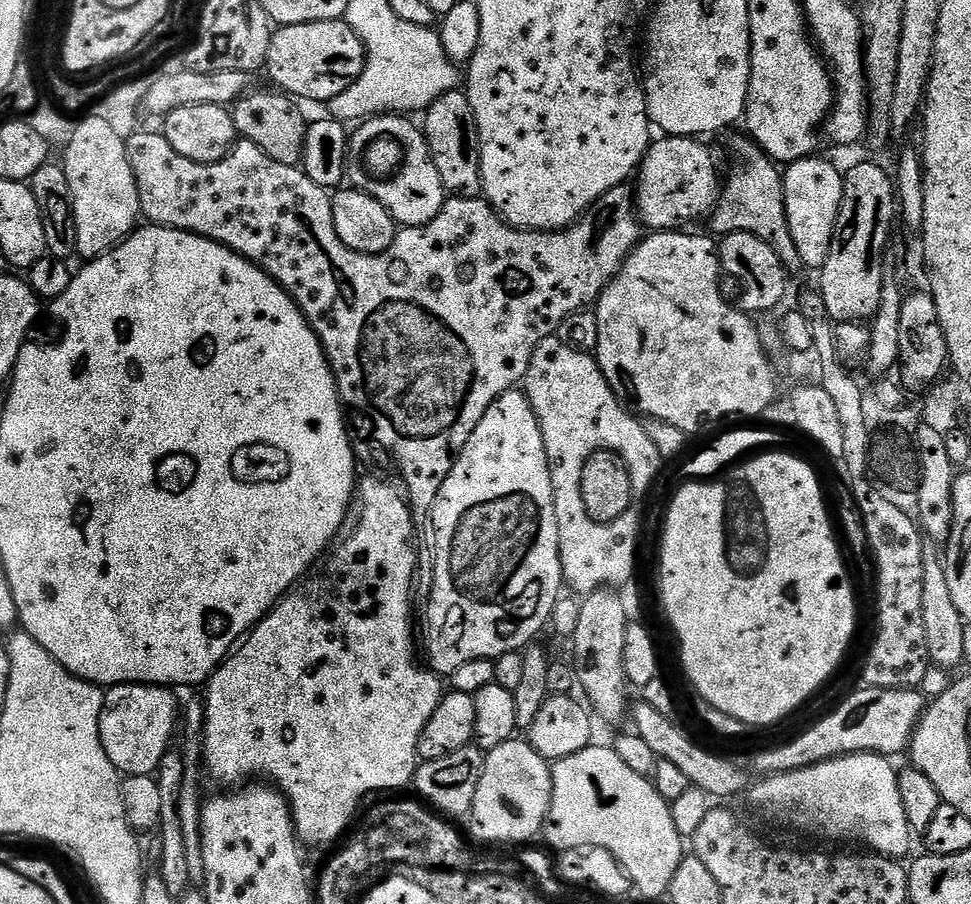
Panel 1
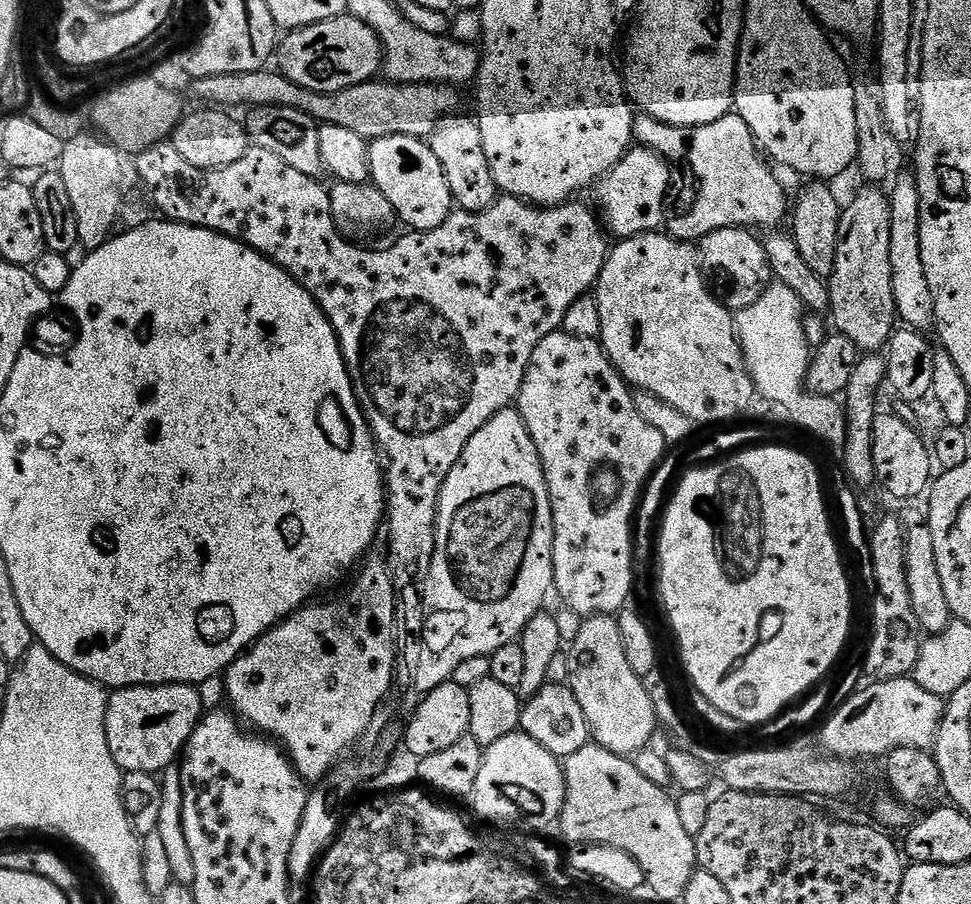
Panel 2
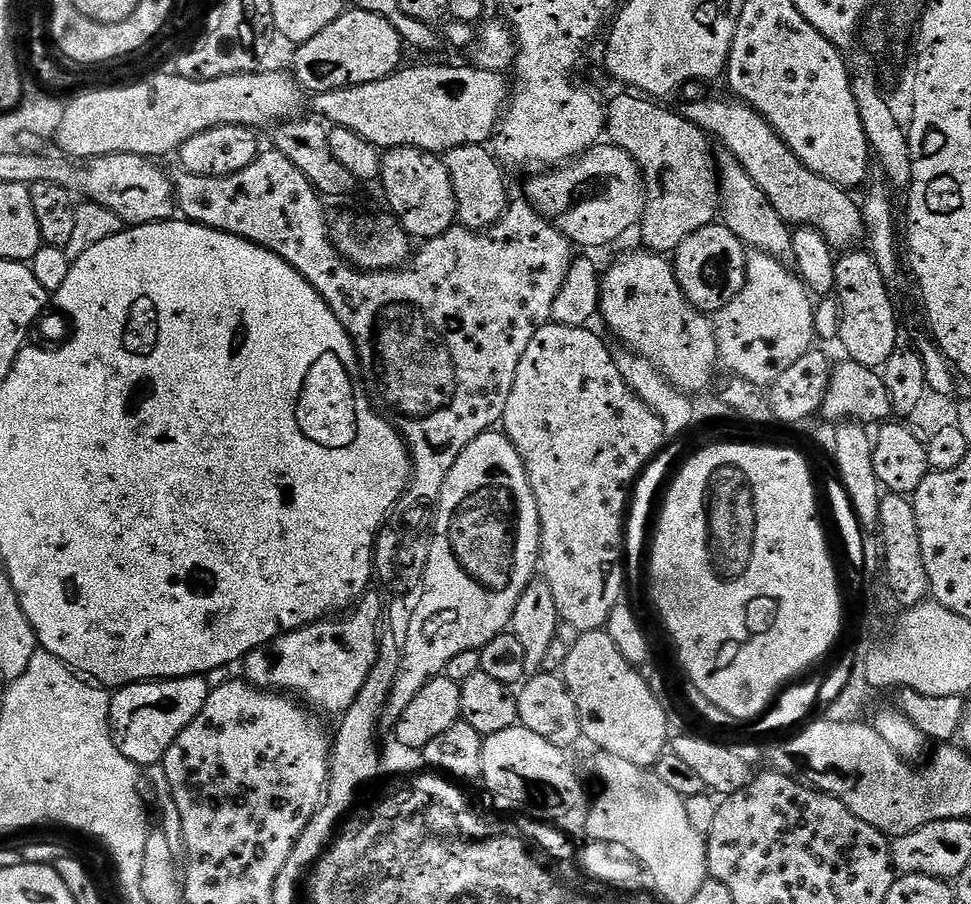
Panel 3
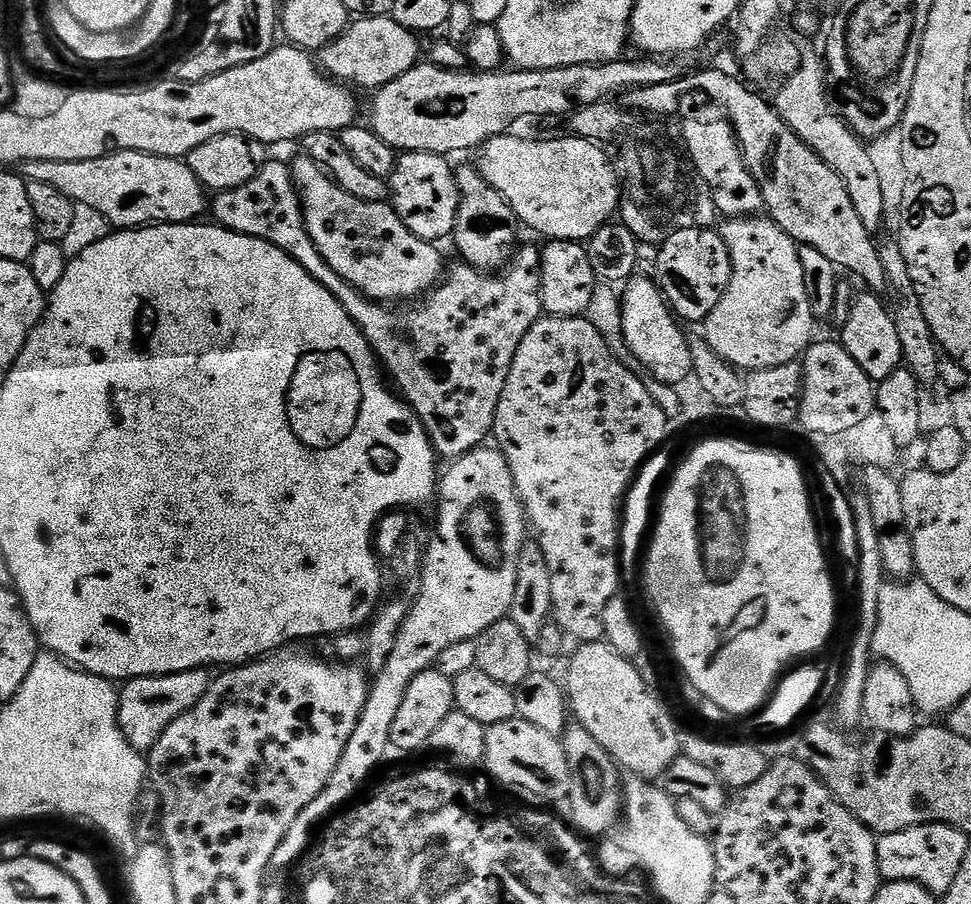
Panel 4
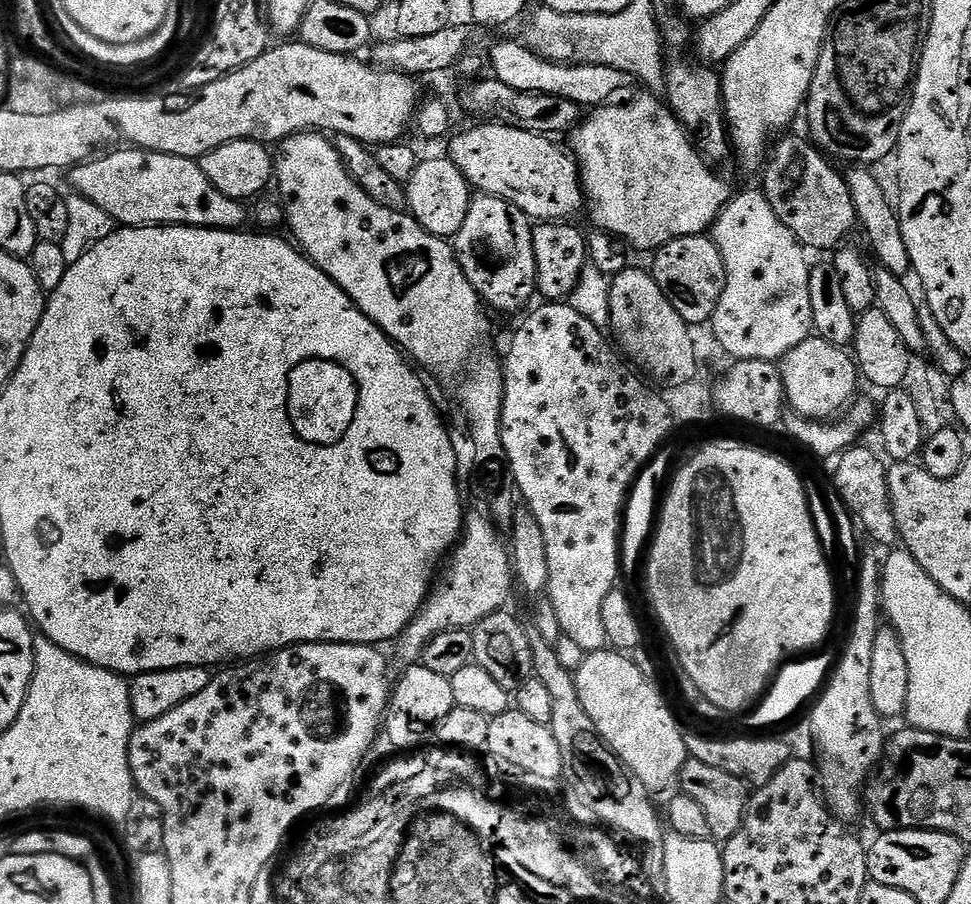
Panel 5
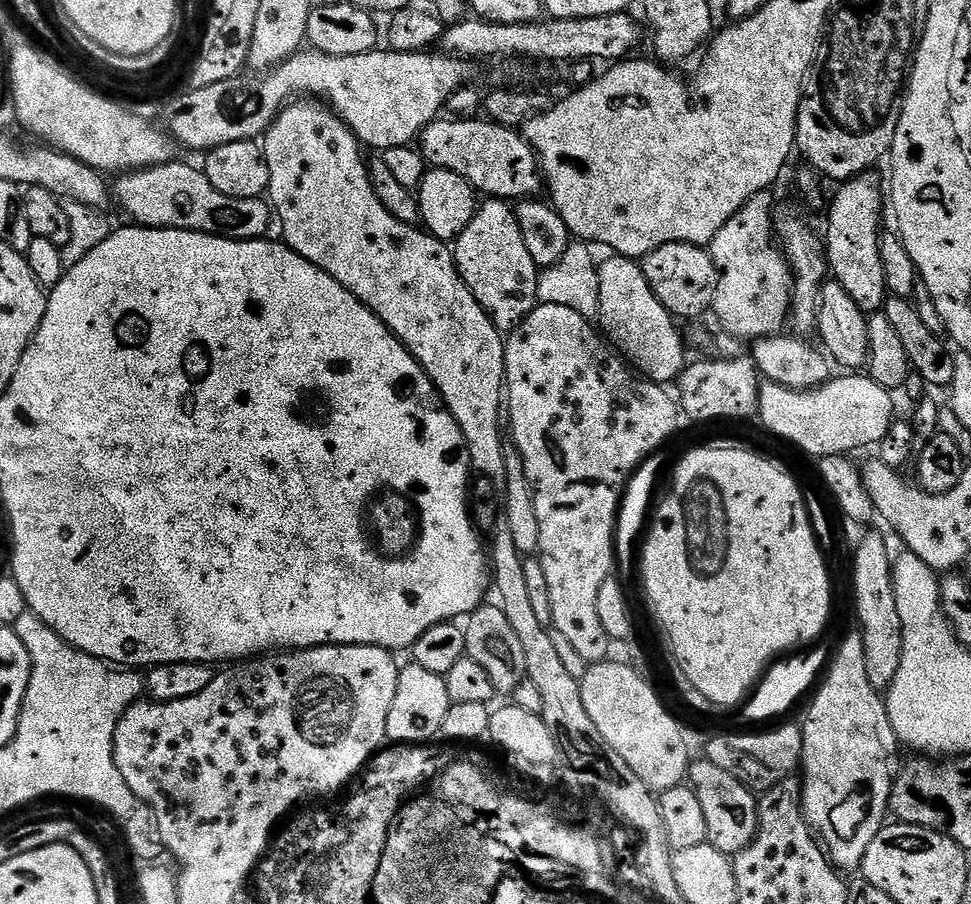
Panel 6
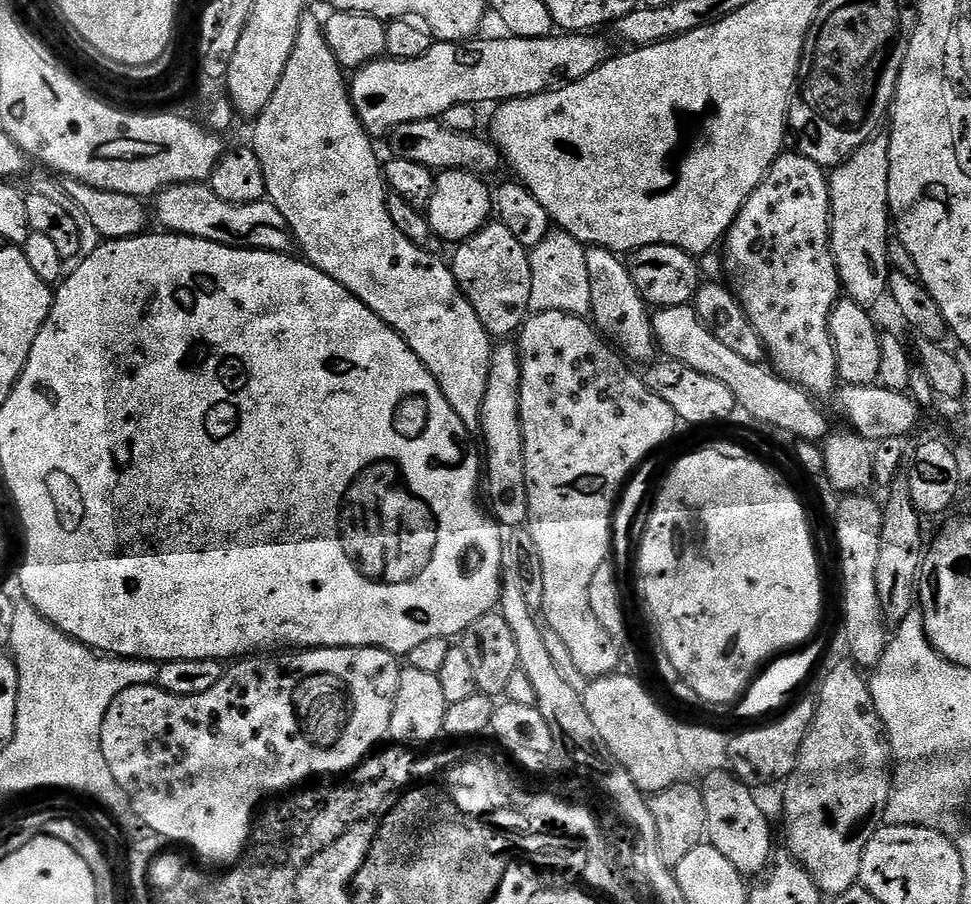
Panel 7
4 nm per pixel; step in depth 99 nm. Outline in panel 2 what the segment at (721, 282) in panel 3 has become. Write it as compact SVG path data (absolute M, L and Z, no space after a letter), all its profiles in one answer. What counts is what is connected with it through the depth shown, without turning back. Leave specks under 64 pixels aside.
M727 228L726 230L714 230L714 234L706 234L698 242L698 255L700 258L700 267L713 281L729 280L732 285L728 288L728 300L726 304L733 313L740 312L743 308L755 303L764 292L766 285L773 279L772 267L768 265L766 252L761 237L756 237L755 231L746 228Z

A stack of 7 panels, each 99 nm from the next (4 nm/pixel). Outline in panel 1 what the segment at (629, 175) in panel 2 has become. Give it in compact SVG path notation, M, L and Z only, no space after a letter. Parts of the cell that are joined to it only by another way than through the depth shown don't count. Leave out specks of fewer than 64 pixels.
M670 135L660 139L664 140L649 143L648 153L640 161L634 180L636 211L645 229L676 230L711 213L720 199L722 179L716 169L716 156L703 139Z

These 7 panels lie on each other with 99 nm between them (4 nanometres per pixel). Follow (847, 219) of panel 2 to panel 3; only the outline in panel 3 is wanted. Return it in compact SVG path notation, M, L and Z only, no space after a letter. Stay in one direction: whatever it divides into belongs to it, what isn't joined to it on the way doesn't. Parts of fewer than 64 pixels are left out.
M868 250L856 251L845 251L836 262L834 292L840 305L838 344L844 347L844 356L849 361L880 370L898 351L896 339L900 336L900 328L896 325L896 310L888 298L890 288L884 284L874 257Z

